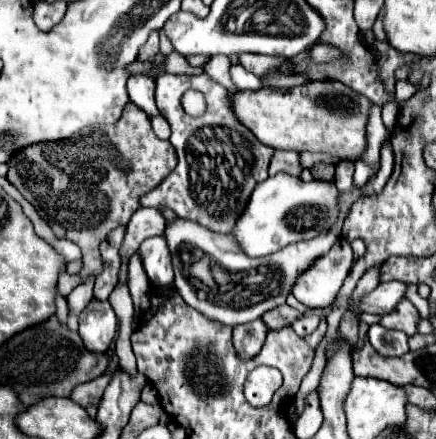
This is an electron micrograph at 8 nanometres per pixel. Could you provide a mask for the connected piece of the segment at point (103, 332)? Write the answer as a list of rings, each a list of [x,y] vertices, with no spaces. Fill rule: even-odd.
[[[91,300],[79,314],[79,336],[87,350],[105,352],[117,332],[117,316],[109,302]]]

